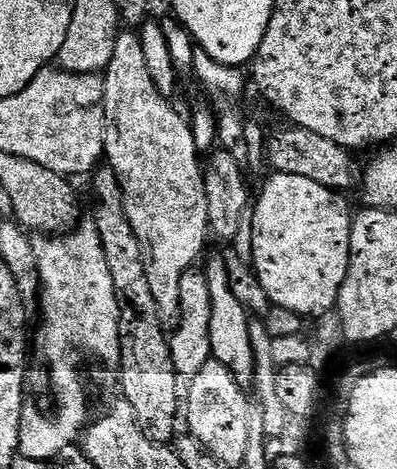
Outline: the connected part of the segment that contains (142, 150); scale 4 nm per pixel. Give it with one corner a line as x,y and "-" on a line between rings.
125,30
115,42
115,54
105,67
103,76
103,119
105,122
105,154
108,167
115,170
119,186
123,190
123,206
127,210
127,222
135,230
145,249
145,269
151,294
155,297
157,309
163,314
180,313
179,284
183,274
194,267
205,248
205,239
210,239
207,194
203,160
195,146
190,121
185,120
172,108
170,101
155,86
151,73
147,70
147,58
143,54
143,42
133,30

